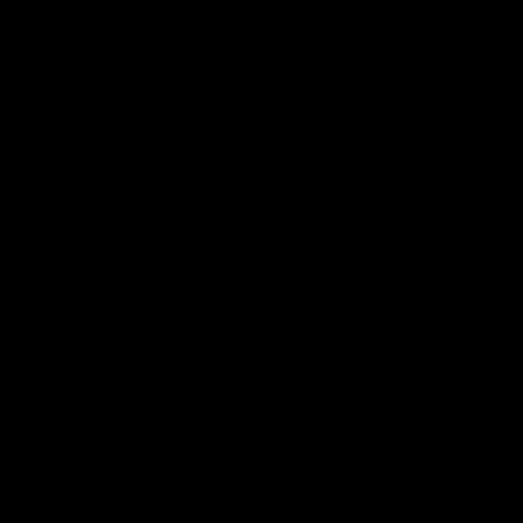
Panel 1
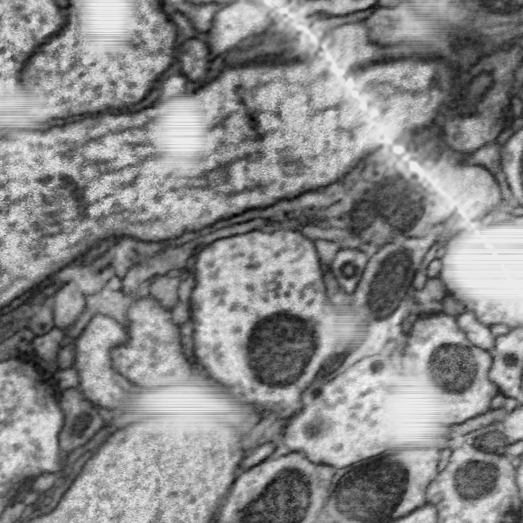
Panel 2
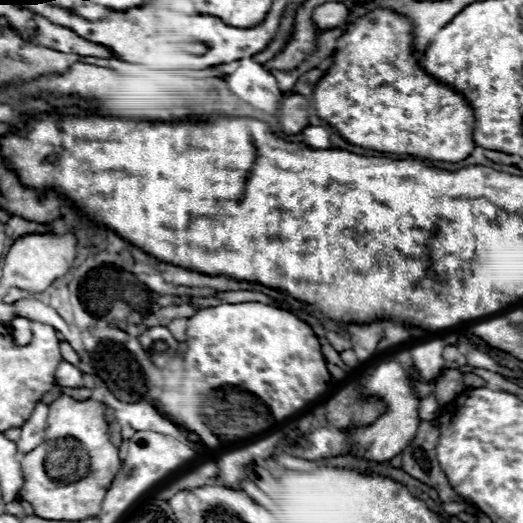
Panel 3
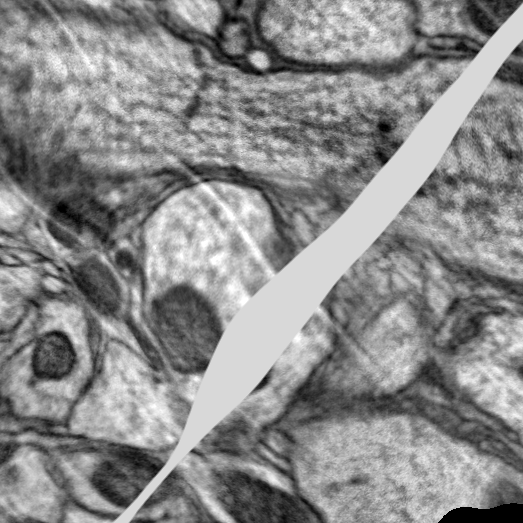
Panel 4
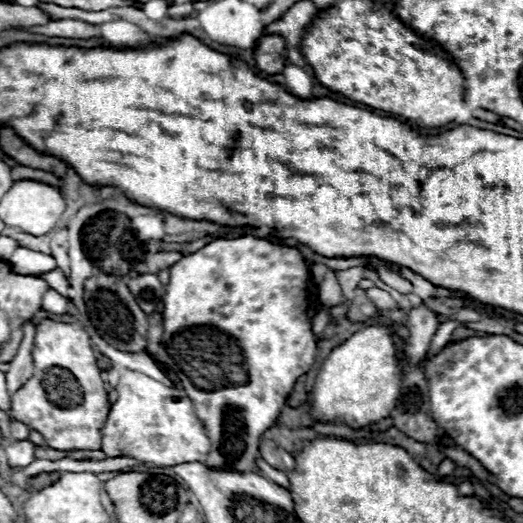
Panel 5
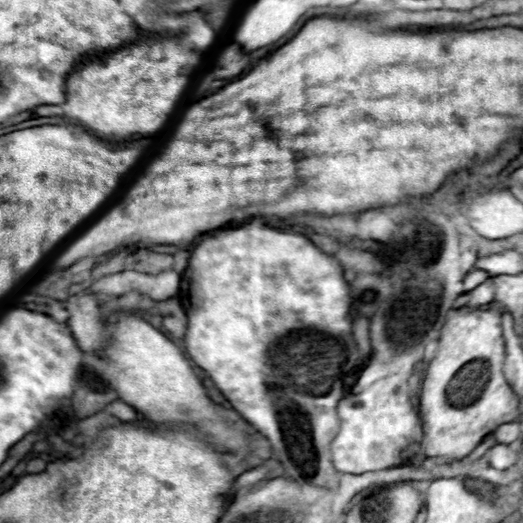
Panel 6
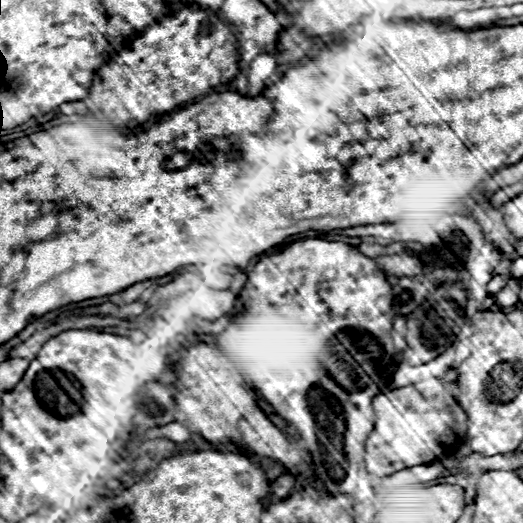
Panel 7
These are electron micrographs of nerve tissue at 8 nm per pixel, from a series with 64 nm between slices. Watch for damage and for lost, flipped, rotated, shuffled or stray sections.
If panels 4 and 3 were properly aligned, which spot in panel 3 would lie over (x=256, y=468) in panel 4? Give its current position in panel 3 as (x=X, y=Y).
(x=249, y=513)

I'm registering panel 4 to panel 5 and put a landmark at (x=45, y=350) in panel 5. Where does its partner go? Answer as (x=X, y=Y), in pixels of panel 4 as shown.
(x=45, y=319)

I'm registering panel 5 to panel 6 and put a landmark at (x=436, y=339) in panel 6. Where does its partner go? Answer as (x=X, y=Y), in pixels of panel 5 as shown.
(x=92, y=344)

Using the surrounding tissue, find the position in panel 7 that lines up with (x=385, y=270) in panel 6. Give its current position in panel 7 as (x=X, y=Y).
(x=420, y=269)

